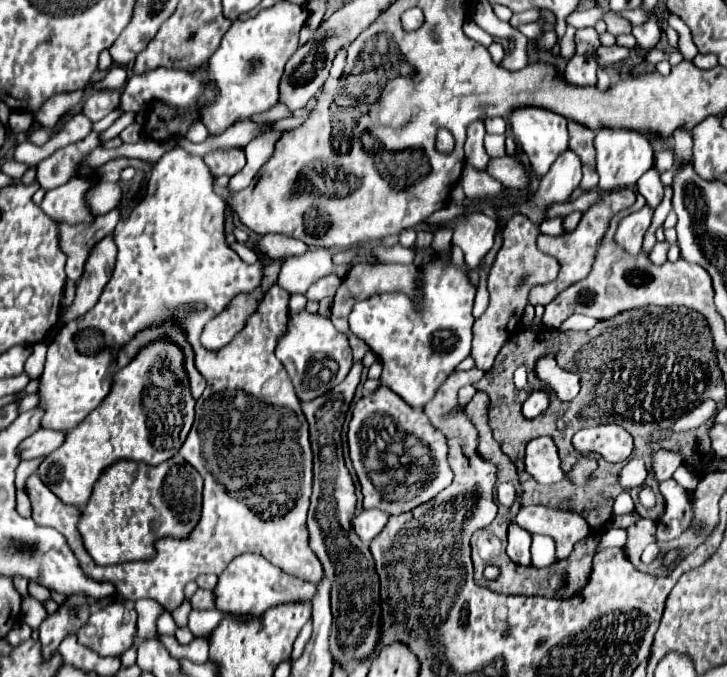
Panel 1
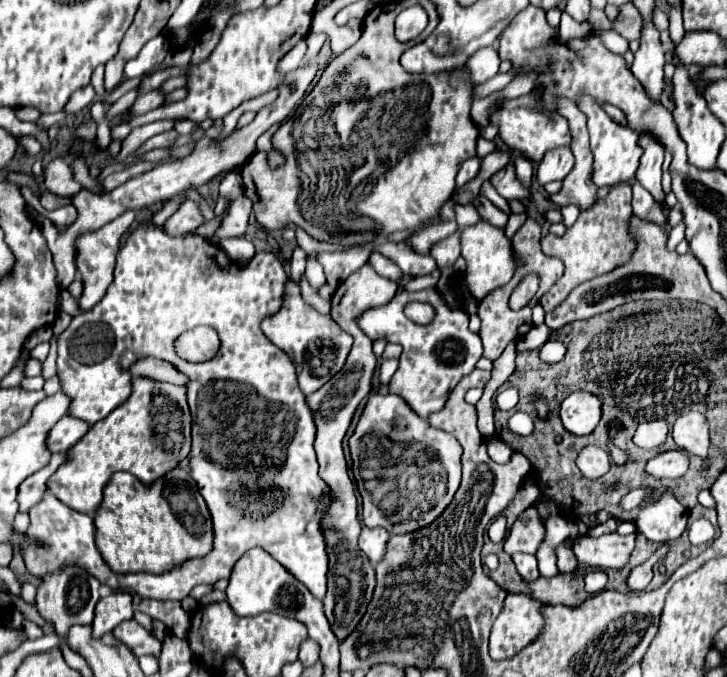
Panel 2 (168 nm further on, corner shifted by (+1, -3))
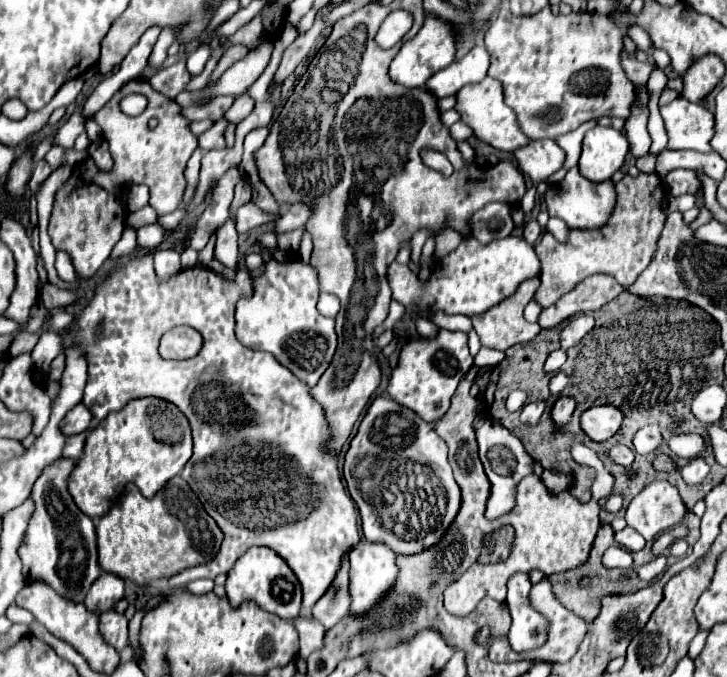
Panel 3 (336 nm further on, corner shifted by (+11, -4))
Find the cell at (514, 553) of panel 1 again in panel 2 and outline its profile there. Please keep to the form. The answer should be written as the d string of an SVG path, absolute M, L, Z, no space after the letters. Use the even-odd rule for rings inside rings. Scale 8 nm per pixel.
M514 553L514 555L512 555L512 559L514 559L514 563L516 563L518 573L522 575L522 579L524 579L526 583L536 581L536 579L540 577L538 567L536 567L536 557L534 557L534 555L526 555L526 553Z

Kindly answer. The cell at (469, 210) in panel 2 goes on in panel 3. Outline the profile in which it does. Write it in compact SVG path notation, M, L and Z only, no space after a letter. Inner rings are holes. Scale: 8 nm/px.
M492 202L478 210L468 222L472 228L472 236L478 242L492 242L496 238L506 238L514 230L510 218L510 206L504 202Z

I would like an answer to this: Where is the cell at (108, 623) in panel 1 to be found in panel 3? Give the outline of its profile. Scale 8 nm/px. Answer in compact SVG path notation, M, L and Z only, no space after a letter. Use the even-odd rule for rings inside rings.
M102 572L102 576L92 584L84 600L84 606L90 612L100 612L104 608L114 608L116 602L122 598L124 598L124 580L114 574Z

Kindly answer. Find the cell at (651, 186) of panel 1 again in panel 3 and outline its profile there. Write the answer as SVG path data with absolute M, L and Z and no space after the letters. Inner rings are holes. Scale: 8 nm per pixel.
M642 84L642 86L634 88L634 94L636 94L636 100L632 104L630 116L626 118L624 132L626 132L628 144L630 144L630 154L634 158L642 158L642 156L648 154L650 144L652 144L648 128L646 128L648 126L648 118L650 118L650 110L648 110L650 90L646 88L646 84Z

